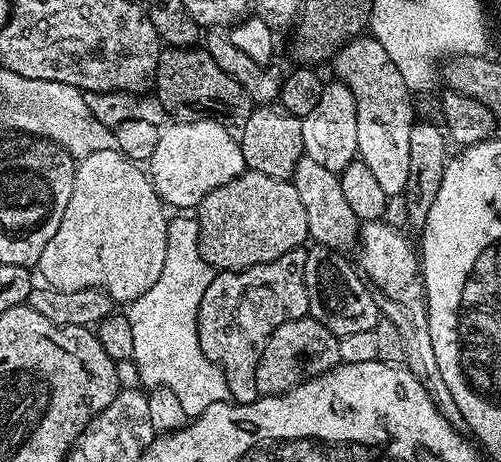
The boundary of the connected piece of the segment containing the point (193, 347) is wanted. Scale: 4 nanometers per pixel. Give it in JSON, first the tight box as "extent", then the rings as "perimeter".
{"extent":[127,216,230,419],"perimeter":[[[174,216],[167,227],[167,259],[163,259],[163,271],[159,279],[155,279],[155,287],[132,301],[127,309],[131,336],[135,342],[132,364],[137,365],[137,377],[142,381],[140,384],[146,390],[165,384],[189,419],[198,417],[216,401],[230,400],[223,371],[211,363],[211,359],[203,355],[203,347],[199,347],[199,303],[203,299],[203,291],[207,291],[215,275],[203,255],[199,255],[200,238],[201,228],[196,216]]]}

